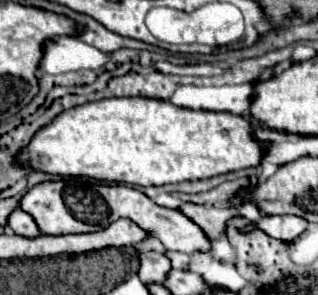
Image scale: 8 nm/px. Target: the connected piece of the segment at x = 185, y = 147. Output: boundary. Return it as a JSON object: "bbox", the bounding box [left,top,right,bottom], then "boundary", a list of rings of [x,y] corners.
{"bbox":[19,97,265,185],"boundary":[[[123,97],[73,107],[35,133],[19,163],[53,175],[93,177],[107,183],[167,185],[259,167],[265,149],[255,139],[251,121],[217,111],[177,107],[163,99]]]}

